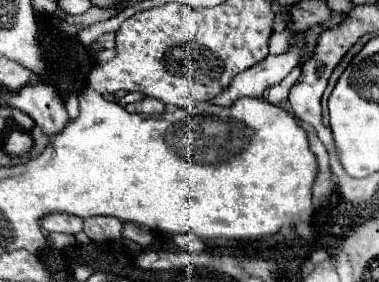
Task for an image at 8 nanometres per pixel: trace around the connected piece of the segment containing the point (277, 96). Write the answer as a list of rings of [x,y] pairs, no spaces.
[[[295,67],[283,81],[279,81],[279,83],[273,85],[273,87],[269,87],[269,89],[263,93],[263,99],[269,101],[271,105],[281,105],[283,101],[287,101],[287,97],[289,97],[289,89],[293,87],[293,83],[297,81],[299,75],[301,75],[301,69]]]

